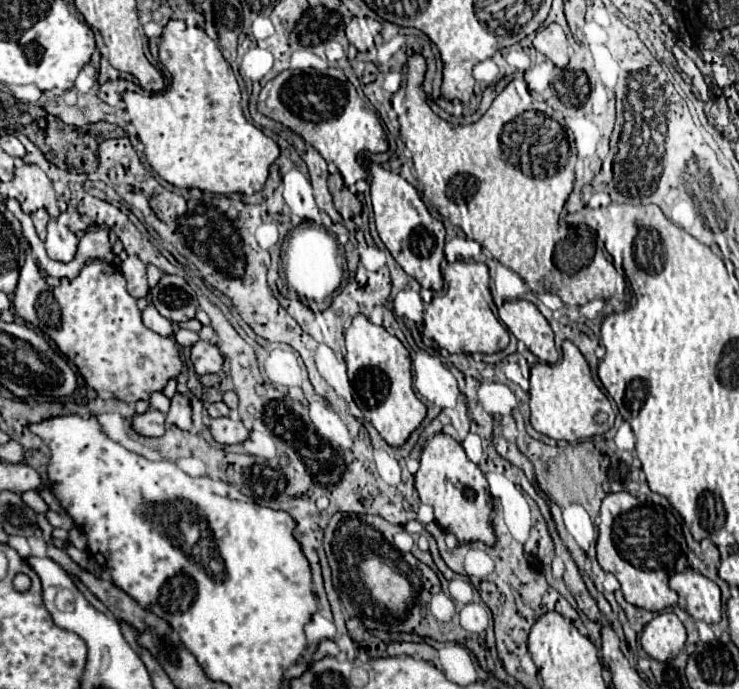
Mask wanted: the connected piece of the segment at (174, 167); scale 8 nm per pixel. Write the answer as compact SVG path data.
M168 21L166 27L164 27L164 33L162 33L162 43L160 43L160 63L170 71L172 75L172 83L168 86L166 91L162 93L155 93L151 95L142 95L138 93L132 93L132 91L124 91L122 99L126 103L126 111L130 115L130 121L132 125L136 127L138 131L138 139L144 143L144 155L146 155L146 161L150 163L150 167L168 183L176 185L176 187L198 187L200 191L208 191L208 193L244 193L244 195L252 195L256 191L262 191L264 183L266 183L266 177L268 177L268 169L270 165L276 161L280 149L278 149L278 143L270 137L266 137L258 127L254 127L252 123L246 121L244 113L242 113L242 107L240 107L240 87L236 83L236 77L232 73L232 67L228 65L228 61L222 57L222 53L218 53L218 45L214 45L214 41L198 27L188 27L184 21Z

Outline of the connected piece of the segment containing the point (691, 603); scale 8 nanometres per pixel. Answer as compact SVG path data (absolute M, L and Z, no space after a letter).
M686 567L682 573L670 577L670 587L678 594L678 606L690 613L696 621L718 623L722 617L720 587L708 577Z

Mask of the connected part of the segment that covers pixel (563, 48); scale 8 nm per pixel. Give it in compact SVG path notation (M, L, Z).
M550 23L540 29L534 37L534 47L542 55L546 55L556 67L568 65L568 39L558 23Z

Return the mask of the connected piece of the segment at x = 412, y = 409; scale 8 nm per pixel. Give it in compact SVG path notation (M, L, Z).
M356 315L344 335L348 377L352 383L352 397L356 405L364 413L364 419L376 427L376 431L388 445L404 445L410 433L426 417L426 405L416 397L412 389L408 349L400 343L398 337L390 335L384 327L370 323L364 315Z

